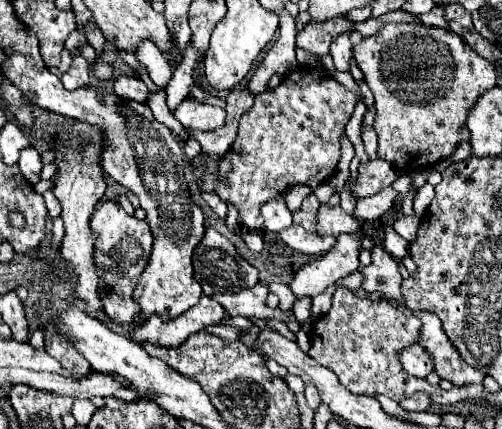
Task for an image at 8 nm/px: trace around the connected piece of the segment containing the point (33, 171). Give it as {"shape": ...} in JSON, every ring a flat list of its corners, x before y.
{"shape":[[33,147,23,149,21,151,21,159,19,159,19,167,21,167,23,177,29,181,29,185,35,187,41,181,43,163,41,163,41,155,39,155,37,149,33,149]]}

